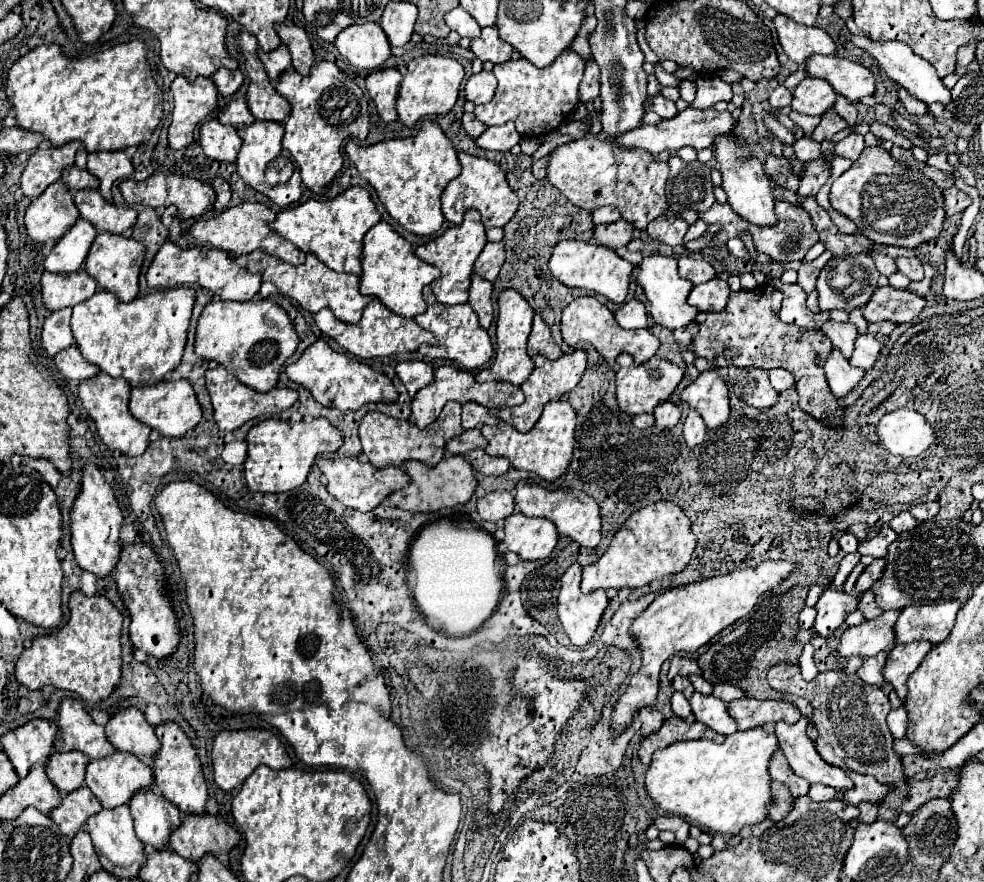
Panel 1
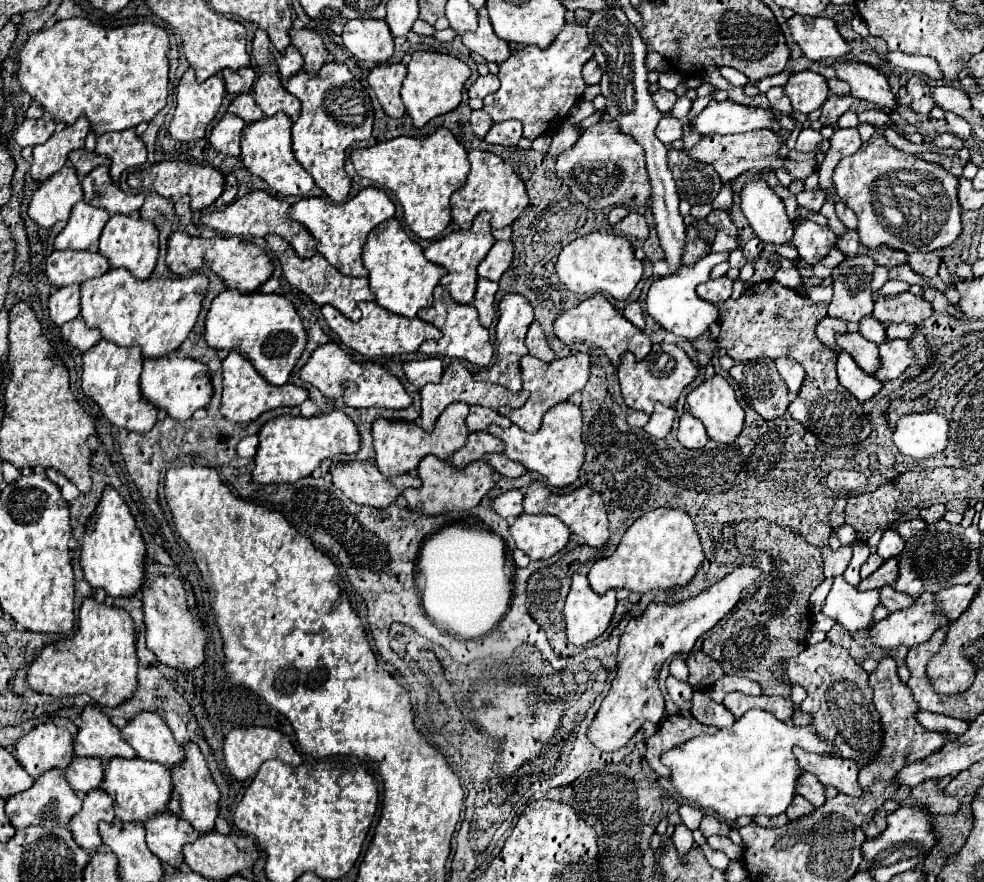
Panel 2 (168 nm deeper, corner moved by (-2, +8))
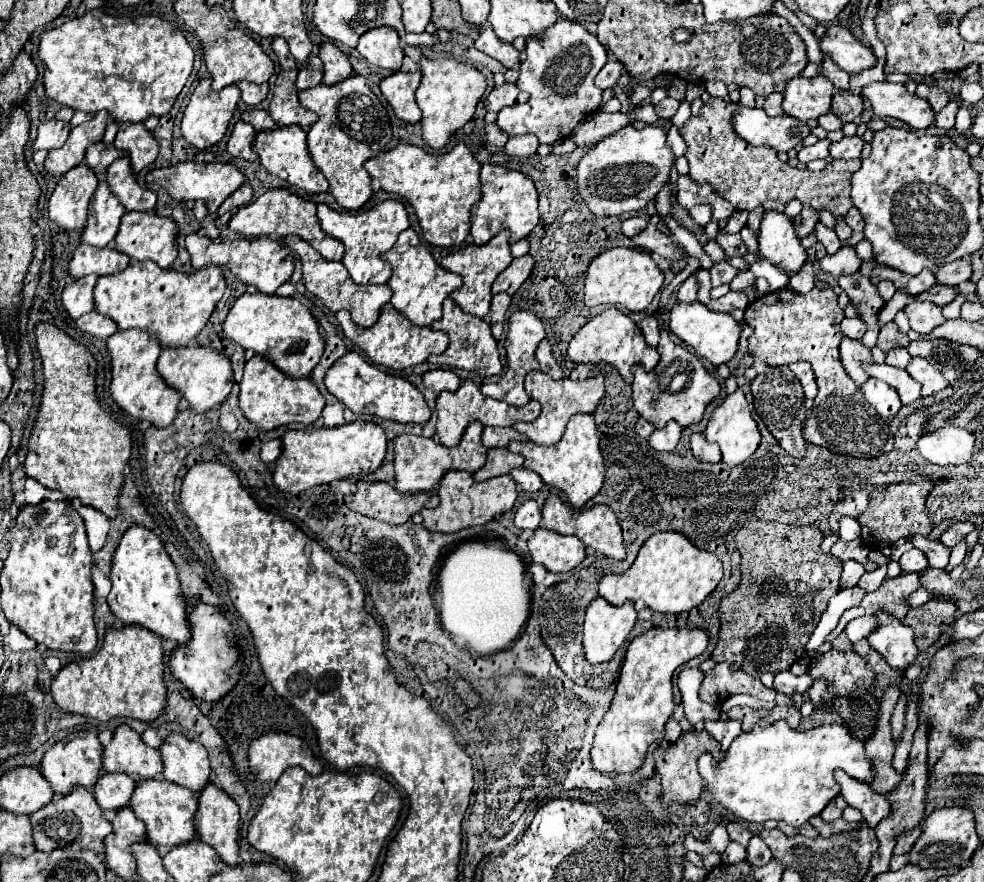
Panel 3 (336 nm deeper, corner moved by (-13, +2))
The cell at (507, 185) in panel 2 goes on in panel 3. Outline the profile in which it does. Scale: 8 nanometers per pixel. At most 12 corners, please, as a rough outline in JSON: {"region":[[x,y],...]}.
{"region":[[482,166],[472,242],[512,242],[538,224],[538,192],[522,172]]}

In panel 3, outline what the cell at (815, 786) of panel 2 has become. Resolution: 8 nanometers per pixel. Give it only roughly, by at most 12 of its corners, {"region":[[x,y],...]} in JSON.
{"region":[[834,798],[820,814],[824,822],[838,820],[848,804]]}

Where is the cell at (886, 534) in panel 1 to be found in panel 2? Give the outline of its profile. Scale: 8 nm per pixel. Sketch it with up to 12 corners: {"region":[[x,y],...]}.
{"region":[[887,528],[877,554],[887,560],[903,548],[903,538],[895,528]]}

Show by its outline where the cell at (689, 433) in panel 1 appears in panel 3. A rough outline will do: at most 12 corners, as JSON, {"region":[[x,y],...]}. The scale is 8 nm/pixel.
{"region":[[704,434],[690,436],[690,448],[696,460],[718,464],[720,448],[706,442]]}

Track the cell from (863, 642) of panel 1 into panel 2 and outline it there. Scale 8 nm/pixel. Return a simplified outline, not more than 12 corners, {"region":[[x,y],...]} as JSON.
{"region":[[933,594],[869,628],[869,642],[915,646],[949,622],[933,612]]}

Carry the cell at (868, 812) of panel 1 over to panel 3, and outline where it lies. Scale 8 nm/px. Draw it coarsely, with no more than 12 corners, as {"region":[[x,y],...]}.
{"region":[[918,826],[896,839],[894,854],[908,854],[921,832]]}

